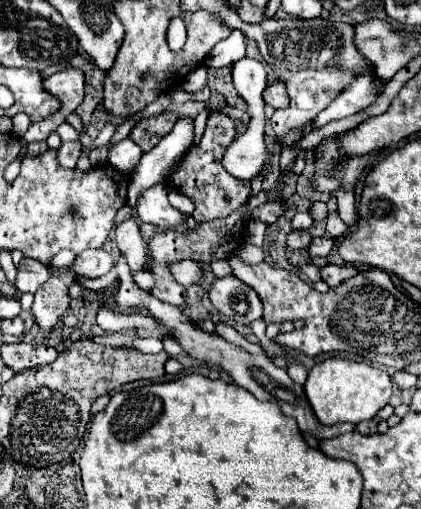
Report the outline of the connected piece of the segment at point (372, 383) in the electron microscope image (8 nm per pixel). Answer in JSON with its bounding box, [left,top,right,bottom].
[305,357,391,425]

